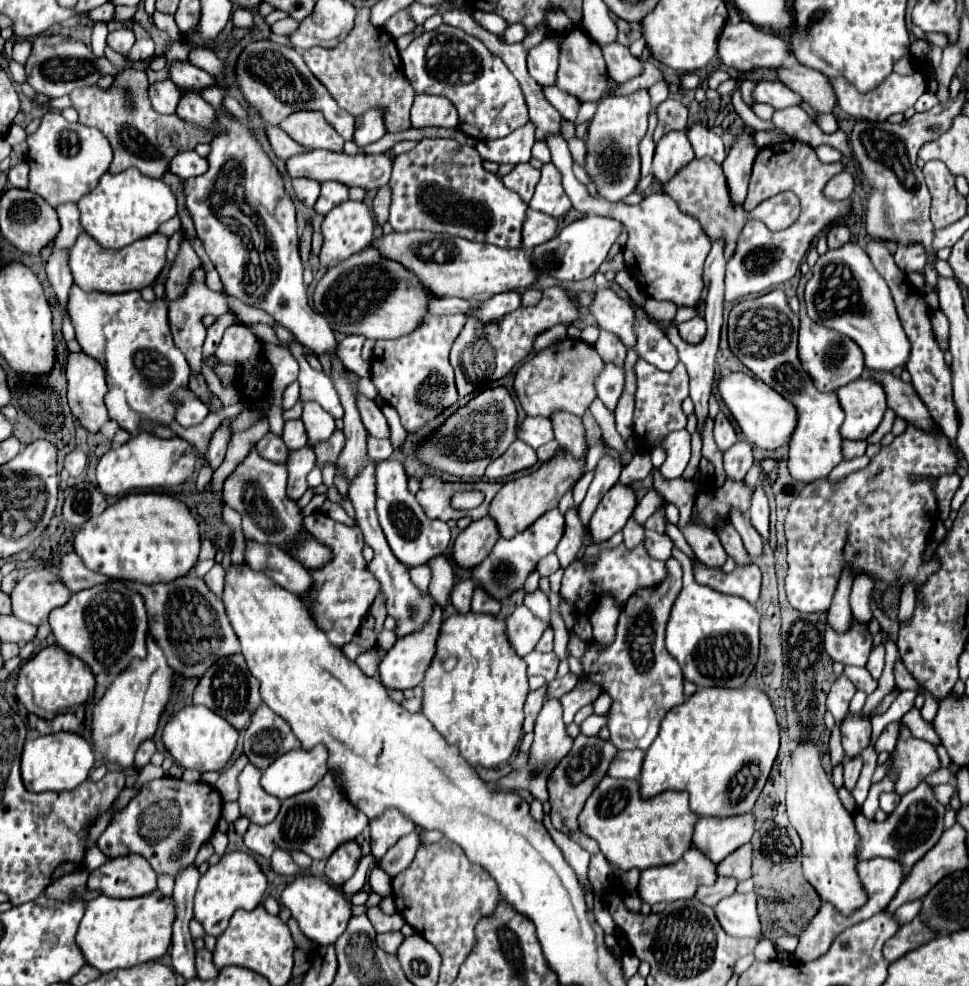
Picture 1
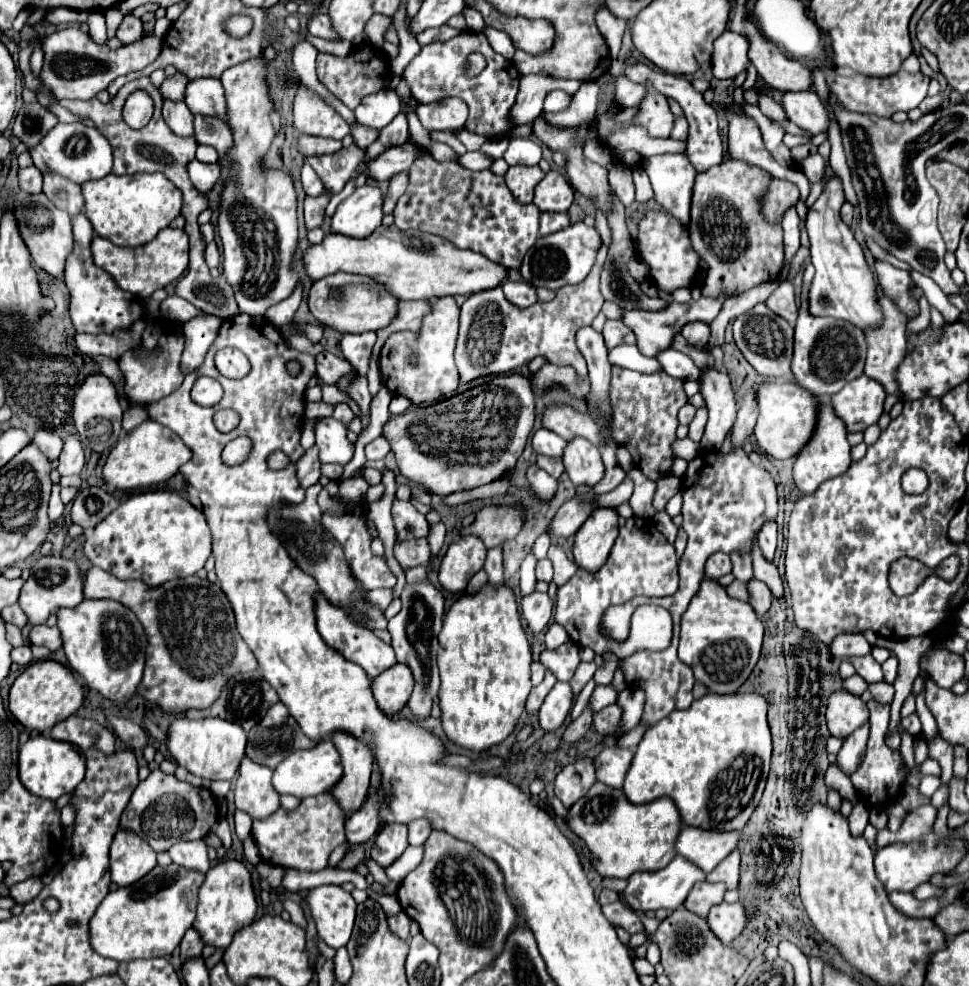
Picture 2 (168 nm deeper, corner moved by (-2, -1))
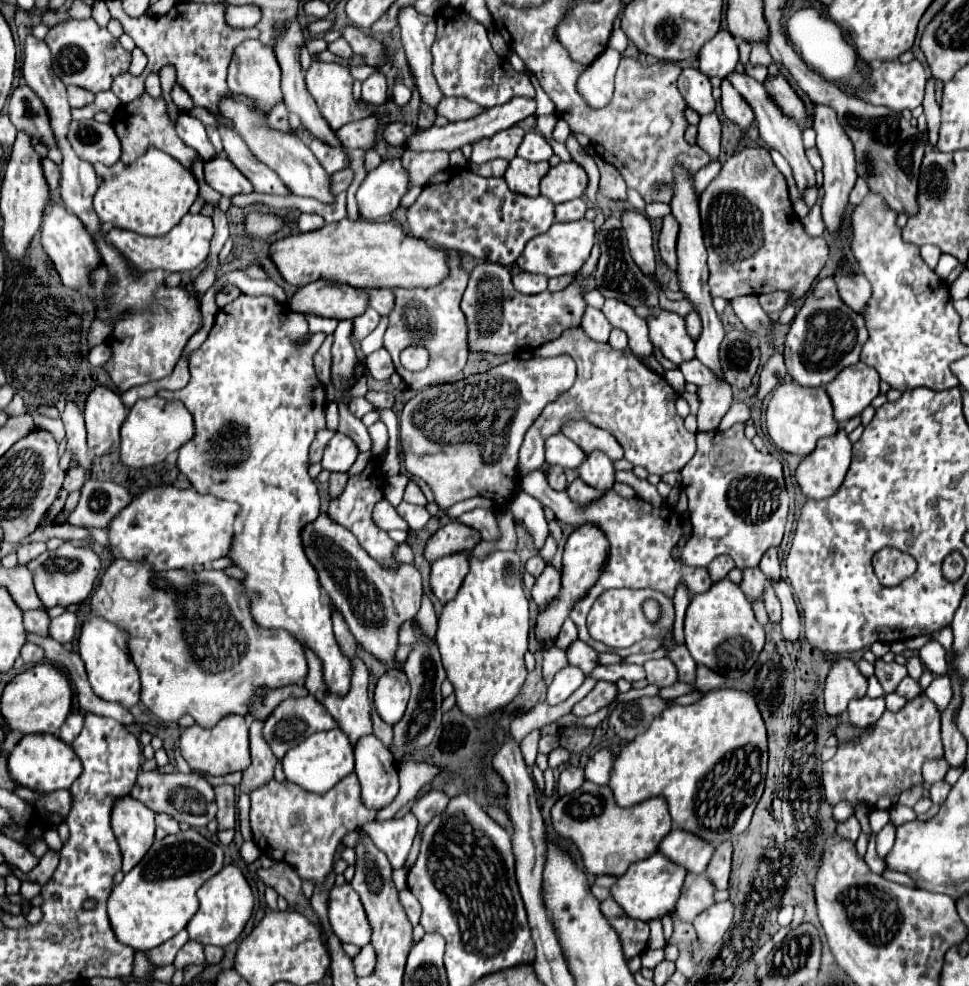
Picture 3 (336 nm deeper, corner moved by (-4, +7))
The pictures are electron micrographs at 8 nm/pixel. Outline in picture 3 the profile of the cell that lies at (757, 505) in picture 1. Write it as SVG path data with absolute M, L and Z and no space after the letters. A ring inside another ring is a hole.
M776 549L768 551L768 555L764 555L764 559L760 561L760 569L772 583L780 581L780 561L776 557Z

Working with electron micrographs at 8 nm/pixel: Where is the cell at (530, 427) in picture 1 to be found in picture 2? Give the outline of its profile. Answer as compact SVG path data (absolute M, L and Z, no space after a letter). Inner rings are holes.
M542 427L532 435L532 447L536 453L542 453L548 457L560 457L562 449L566 447L566 441Z

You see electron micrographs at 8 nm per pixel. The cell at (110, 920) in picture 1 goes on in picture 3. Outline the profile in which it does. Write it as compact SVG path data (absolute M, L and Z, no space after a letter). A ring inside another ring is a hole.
M192 827L180 829L174 835L166 835L160 841L156 839L152 843L150 851L144 855L144 859L130 873L126 873L122 883L116 885L112 889L112 893L110 893L108 915L110 915L110 923L112 923L112 929L114 929L116 937L124 945L132 947L134 951L154 949L160 943L168 941L178 931L182 931L186 927L186 923L192 919L192 915L198 911L196 891L202 887L204 881L208 881L212 875L216 875L222 867L224 867L224 851L222 851L222 847L212 843L210 839L206 839L204 835L200 835Z

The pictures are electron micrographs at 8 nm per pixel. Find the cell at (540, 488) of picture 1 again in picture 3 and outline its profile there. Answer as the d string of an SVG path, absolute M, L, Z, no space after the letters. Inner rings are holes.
M450 521L426 541L424 559L428 563L434 563L440 557L472 551L478 541L480 541L478 531L474 531L472 527L464 527L460 521Z

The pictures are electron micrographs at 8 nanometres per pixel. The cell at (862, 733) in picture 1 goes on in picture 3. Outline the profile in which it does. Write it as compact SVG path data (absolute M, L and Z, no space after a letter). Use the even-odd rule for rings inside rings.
M840 657L838 661L834 661L828 671L826 689L824 689L828 715L842 715L850 699L864 697L866 689L868 681L852 659Z

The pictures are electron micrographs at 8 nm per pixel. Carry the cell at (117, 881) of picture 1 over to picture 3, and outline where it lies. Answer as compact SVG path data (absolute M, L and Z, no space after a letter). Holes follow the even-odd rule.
M124 795L114 799L110 821L122 849L122 871L128 873L154 841L154 813L138 799Z

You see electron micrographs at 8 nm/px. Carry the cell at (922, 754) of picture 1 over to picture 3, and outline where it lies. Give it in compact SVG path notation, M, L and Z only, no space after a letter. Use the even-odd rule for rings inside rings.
M944 759L926 763L926 765L924 765L924 771L922 771L922 773L924 773L924 781L926 781L928 785L932 785L932 783L936 783L936 781L942 781L948 769L950 769L950 767L948 767L948 763L946 763Z

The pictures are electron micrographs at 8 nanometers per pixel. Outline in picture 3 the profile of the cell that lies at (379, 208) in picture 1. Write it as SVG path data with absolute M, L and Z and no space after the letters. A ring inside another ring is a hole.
M404 151L402 153L402 163L410 171L412 187L414 185L426 185L428 179L438 173L448 169L448 151Z

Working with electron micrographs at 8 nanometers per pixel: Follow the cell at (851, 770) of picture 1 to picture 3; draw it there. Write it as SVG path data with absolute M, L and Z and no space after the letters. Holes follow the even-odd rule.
M868 695L860 697L860 699L852 699L852 703L848 703L848 721L854 725L870 725L876 719L880 719L880 715L886 711L884 705L884 697L876 697L870 699Z

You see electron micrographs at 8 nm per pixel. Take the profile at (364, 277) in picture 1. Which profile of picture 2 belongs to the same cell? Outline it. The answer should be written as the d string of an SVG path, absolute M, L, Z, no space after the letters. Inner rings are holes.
M332 273L324 279L318 279L310 293L308 293L308 307L310 313L340 333L366 333L378 331L390 325L398 315L398 299L386 291L386 287L372 277L366 275L352 275L352 273Z

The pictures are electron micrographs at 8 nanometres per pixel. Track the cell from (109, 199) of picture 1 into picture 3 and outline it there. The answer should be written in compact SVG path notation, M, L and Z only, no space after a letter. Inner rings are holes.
M150 147L142 157L138 157L130 165L118 161L110 167L106 167L102 163L96 163L94 167L96 167L98 183L100 183L98 191L94 195L94 209L96 209L102 225L128 229L128 231L134 231L140 235L166 235L188 213L190 205L198 197L198 183L196 183L194 175L186 167L182 167L180 161L176 161L168 153L158 151L154 147Z

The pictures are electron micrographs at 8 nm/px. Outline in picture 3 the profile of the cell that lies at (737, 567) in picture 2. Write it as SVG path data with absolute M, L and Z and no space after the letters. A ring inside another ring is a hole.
M758 567L750 569L750 571L744 571L744 579L740 583L740 589L744 591L744 595L750 603L752 601L762 601L764 587L766 587L766 579L764 579L764 575L760 575Z

